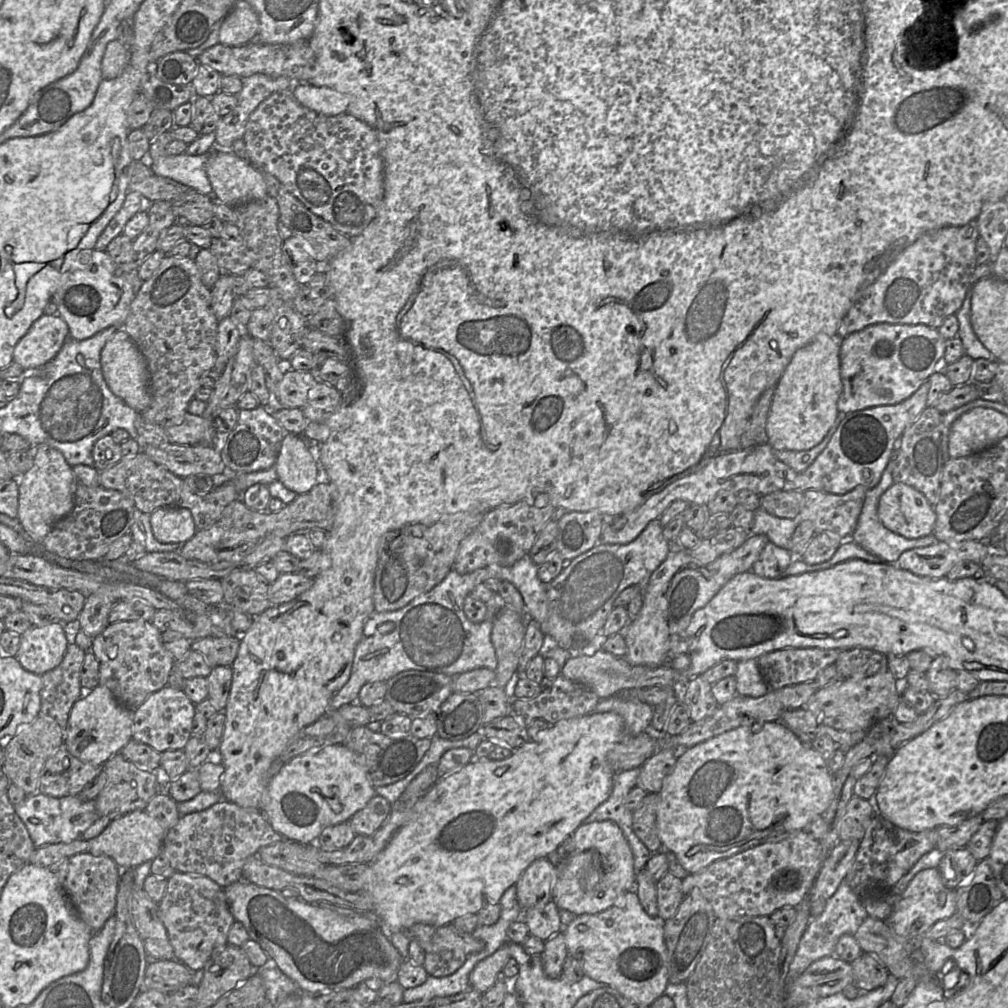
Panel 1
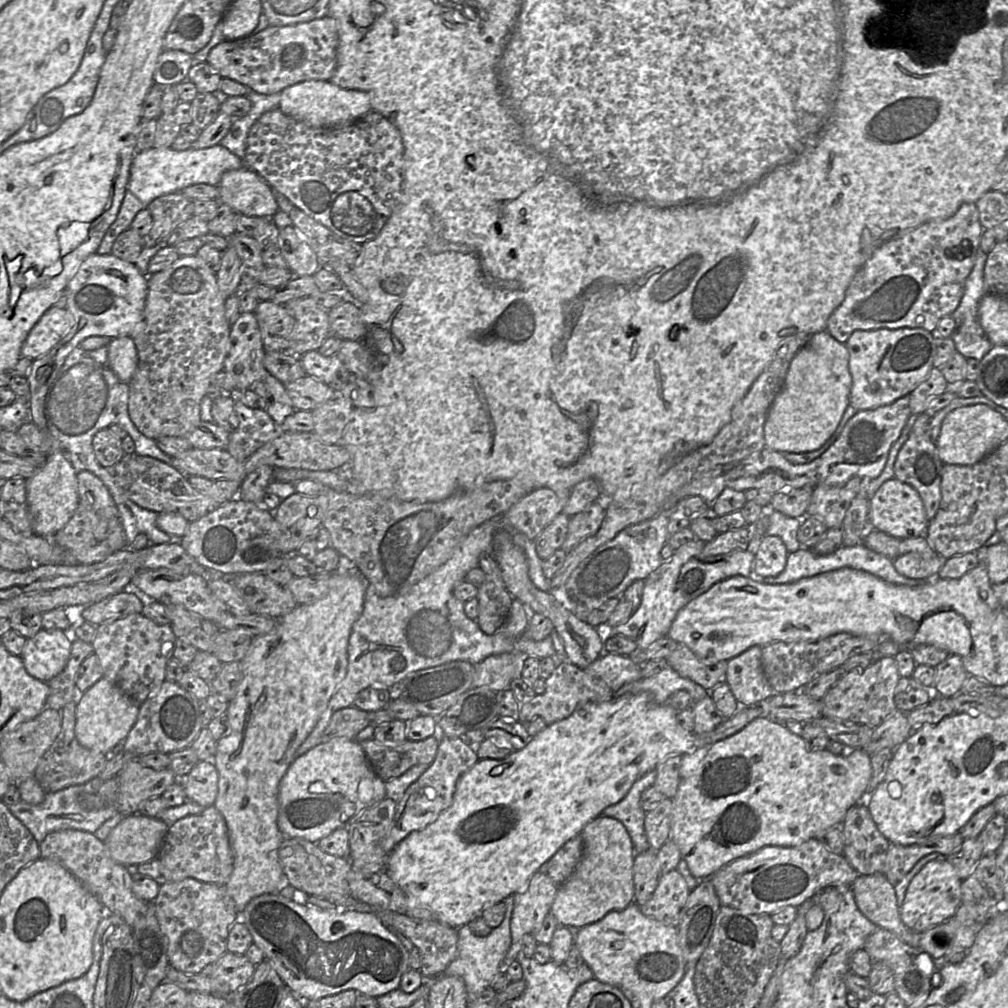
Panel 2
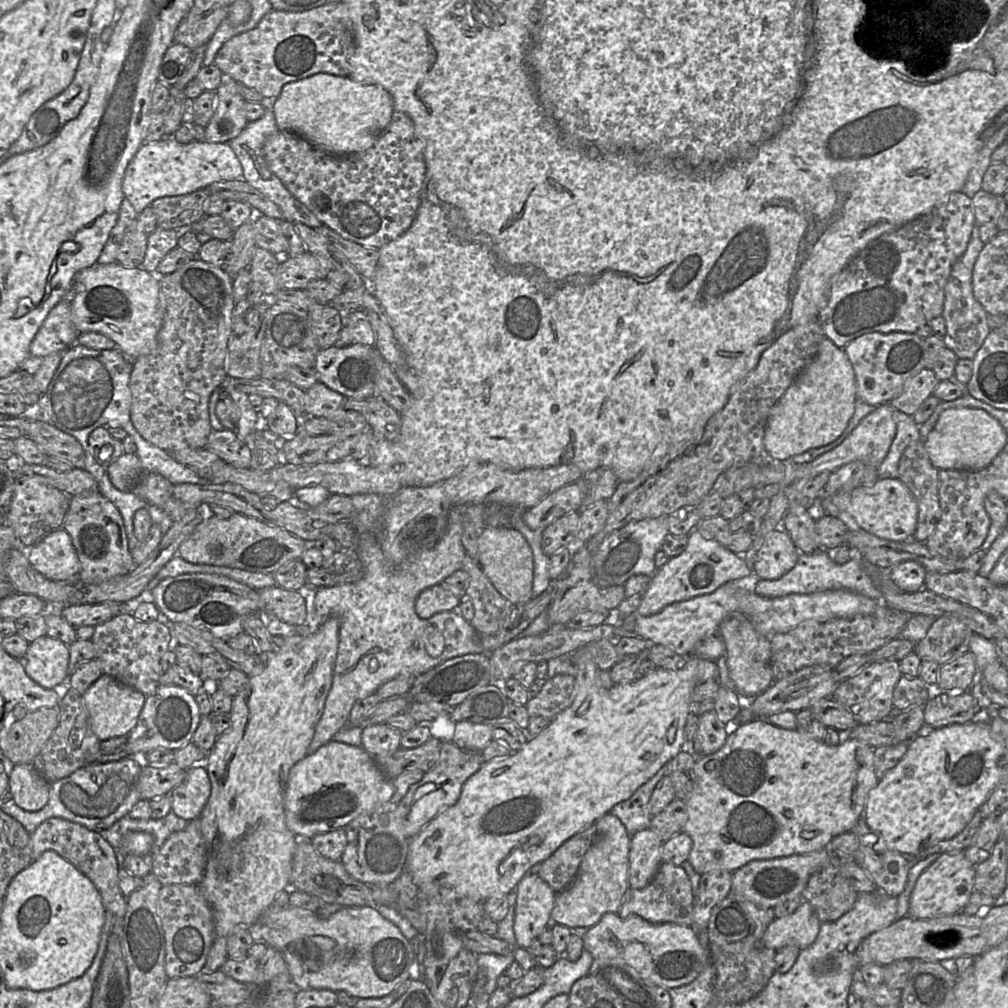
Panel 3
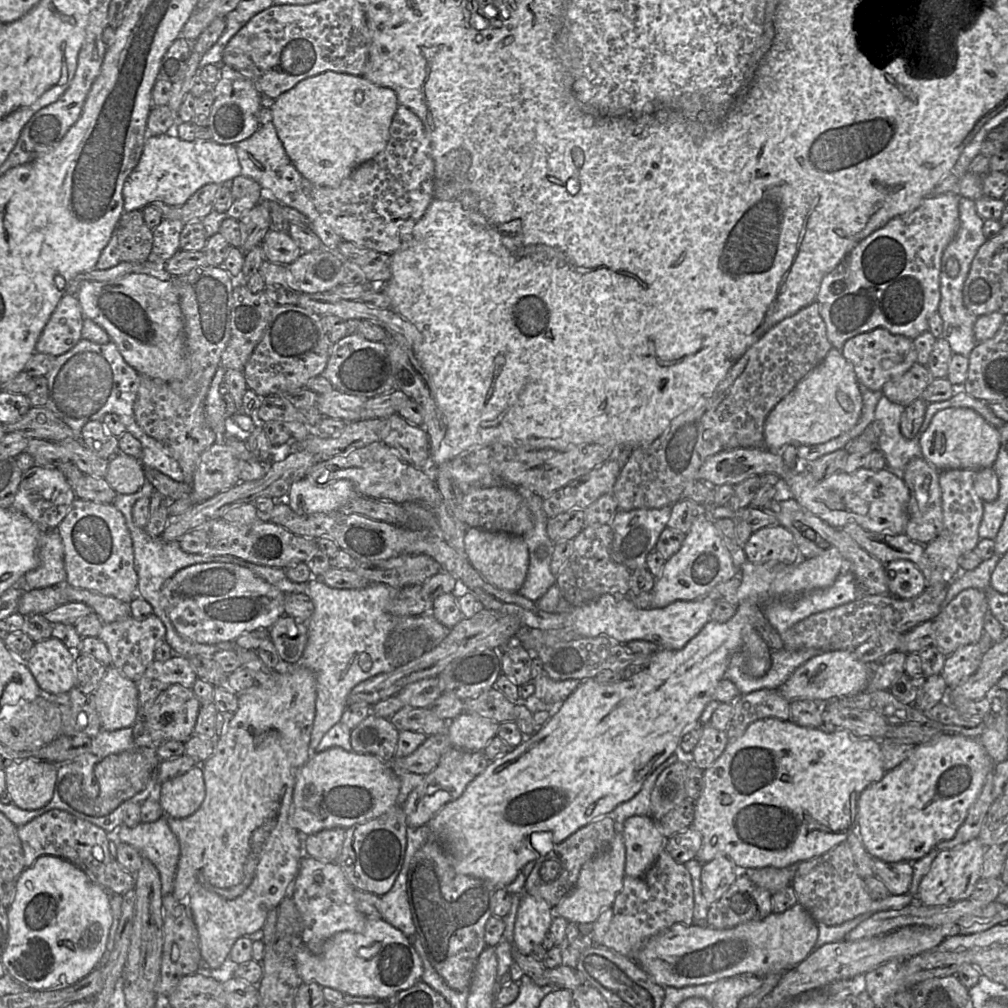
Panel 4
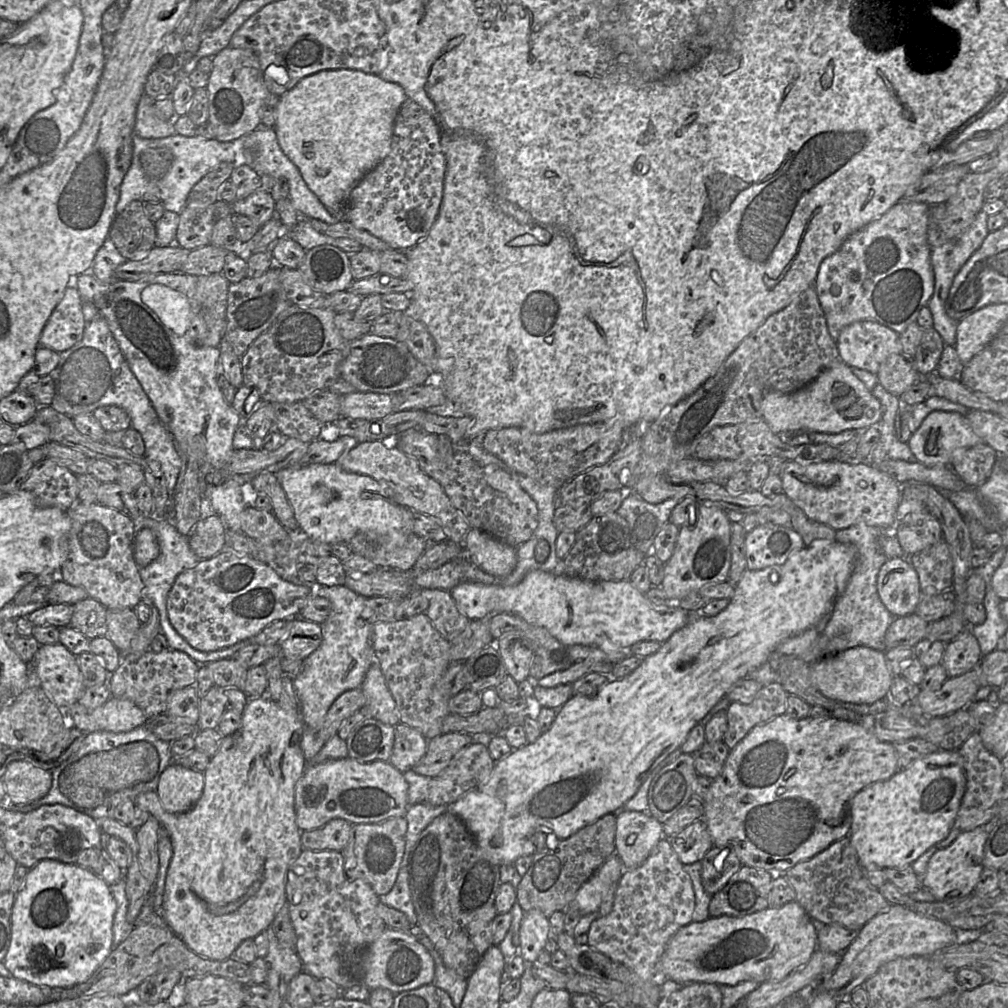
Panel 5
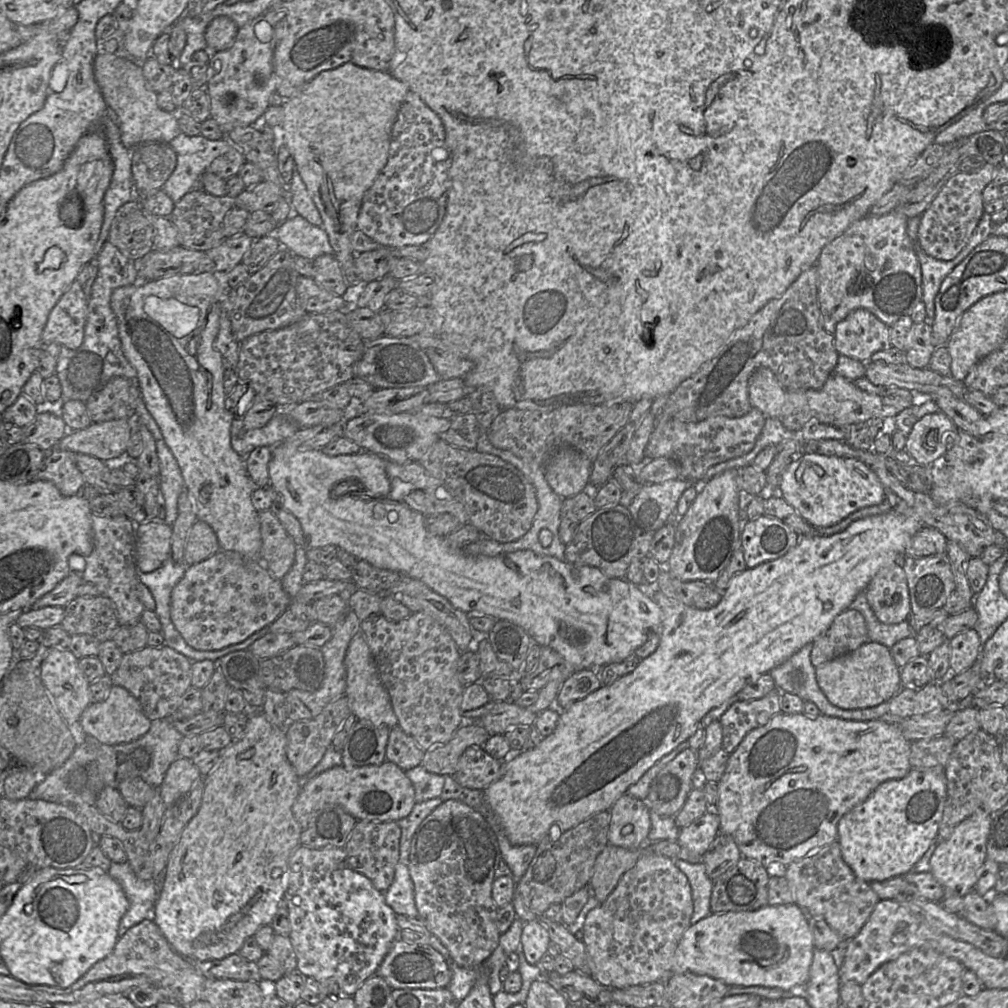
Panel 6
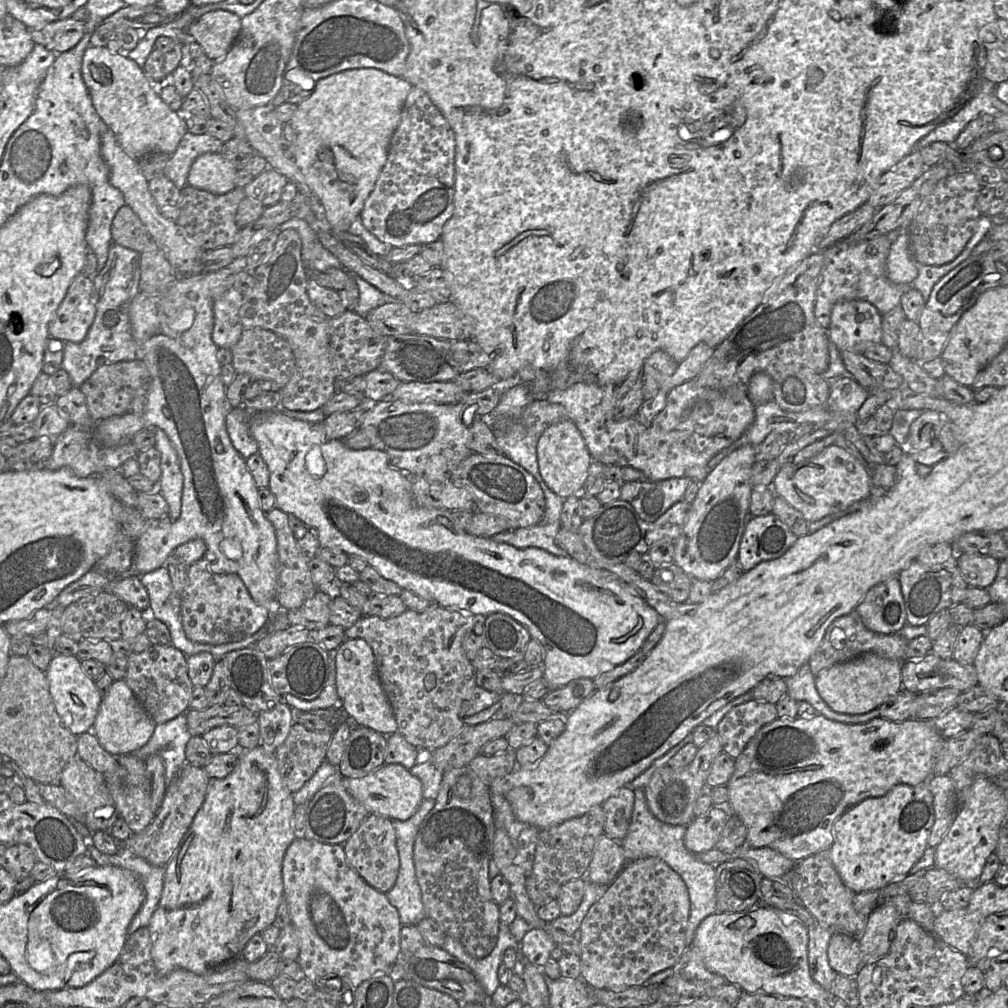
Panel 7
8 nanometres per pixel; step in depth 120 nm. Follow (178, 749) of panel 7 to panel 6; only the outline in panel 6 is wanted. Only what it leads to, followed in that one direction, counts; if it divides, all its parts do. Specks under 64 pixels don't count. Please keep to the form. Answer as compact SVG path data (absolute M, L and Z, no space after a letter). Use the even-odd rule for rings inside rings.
M166 719L153 720L146 734L129 743L117 745L106 745L100 743L96 738L78 733L78 744L71 756L59 768L41 776L36 787L27 797L29 799L41 799L62 805L89 804L95 805L98 794L104 787L118 788L119 784L130 778L140 777L147 784L159 788L164 780L165 774L178 757L178 746L184 738Z

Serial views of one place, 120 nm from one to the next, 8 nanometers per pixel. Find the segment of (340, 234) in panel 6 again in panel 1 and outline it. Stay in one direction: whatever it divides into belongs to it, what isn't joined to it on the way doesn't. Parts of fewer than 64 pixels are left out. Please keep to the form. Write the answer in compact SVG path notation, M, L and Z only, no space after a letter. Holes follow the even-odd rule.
M297 83L292 88L294 98L304 107L325 116L347 112L349 97L327 86Z

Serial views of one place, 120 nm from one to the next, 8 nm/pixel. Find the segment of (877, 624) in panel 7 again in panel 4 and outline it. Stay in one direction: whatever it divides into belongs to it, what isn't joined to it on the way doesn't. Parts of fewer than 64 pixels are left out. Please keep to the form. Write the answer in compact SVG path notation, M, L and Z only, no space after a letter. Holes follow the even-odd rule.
M908 560L885 564L890 595L907 600L918 597L925 589L925 579L919 568Z

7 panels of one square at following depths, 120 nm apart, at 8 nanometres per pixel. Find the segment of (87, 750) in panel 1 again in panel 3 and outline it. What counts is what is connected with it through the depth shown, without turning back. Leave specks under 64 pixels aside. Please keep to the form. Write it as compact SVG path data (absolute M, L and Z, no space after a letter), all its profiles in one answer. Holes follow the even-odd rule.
M105 673L82 694L92 731L100 741L126 736L136 726L146 697L142 692Z

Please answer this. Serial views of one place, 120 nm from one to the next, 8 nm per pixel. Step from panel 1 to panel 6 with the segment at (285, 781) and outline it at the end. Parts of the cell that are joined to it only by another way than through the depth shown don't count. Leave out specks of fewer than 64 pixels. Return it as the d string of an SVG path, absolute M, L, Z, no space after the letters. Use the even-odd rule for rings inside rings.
M385 760L380 765L347 768L332 767L308 781L293 805L293 814L303 830L319 802L341 805L358 821L397 821L410 814L415 805L415 790L405 771L394 762Z

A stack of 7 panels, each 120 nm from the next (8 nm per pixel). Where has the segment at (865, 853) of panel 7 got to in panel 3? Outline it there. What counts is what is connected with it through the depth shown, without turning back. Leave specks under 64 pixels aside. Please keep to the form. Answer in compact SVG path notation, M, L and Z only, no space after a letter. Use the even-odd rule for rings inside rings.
M971 720L962 724L952 724L933 729L929 734L924 736L916 735L910 741L906 753L899 762L889 769L878 781L878 784L869 791L865 807L862 812L862 817L865 818L867 826L873 830L877 836L881 836L883 838L888 849L898 851L902 855L918 855L937 842L949 840L955 837L964 829L973 817L974 813L986 801L998 784L1000 769L1003 766L1003 756L1004 748L1001 744L1001 738L990 730L987 722L974 722Z

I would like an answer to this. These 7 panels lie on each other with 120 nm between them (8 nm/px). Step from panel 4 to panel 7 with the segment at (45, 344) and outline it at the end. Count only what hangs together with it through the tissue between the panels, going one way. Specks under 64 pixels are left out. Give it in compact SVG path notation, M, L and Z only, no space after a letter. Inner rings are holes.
M80 273L69 286L51 321L48 334L64 342L82 342L96 315L93 279Z

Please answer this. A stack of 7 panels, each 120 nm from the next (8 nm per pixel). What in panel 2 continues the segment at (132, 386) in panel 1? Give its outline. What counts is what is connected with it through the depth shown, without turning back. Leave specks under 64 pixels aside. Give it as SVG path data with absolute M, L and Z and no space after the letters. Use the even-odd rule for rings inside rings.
M122 336L110 341L108 362L119 380L130 382L138 367L138 351L131 336Z

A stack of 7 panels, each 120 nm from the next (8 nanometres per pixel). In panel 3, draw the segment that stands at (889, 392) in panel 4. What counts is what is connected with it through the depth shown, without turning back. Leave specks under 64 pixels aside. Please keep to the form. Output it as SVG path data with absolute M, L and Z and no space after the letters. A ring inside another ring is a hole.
M923 368L907 381L902 393L889 403L896 410L912 416L921 404L933 395L938 383L932 369Z

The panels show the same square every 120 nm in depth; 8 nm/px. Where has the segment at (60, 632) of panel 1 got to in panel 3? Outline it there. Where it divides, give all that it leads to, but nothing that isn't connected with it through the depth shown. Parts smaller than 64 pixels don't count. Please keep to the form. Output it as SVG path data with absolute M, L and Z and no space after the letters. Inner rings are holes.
M44 635L29 643L23 663L27 675L41 687L61 689L69 678L69 660L69 646Z

